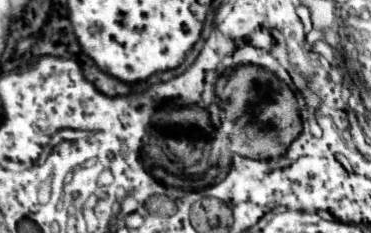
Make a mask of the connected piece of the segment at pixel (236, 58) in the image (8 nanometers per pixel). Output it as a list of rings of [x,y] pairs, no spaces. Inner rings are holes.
[[[239,43],[236,46],[234,53],[225,58],[222,62],[222,65],[229,68],[234,68],[239,65],[247,65],[247,64],[255,64],[259,65],[259,67],[263,67],[265,71],[269,71],[269,73],[273,73],[277,79],[281,79],[289,89],[293,89],[296,92],[296,98],[298,101],[299,108],[301,109],[301,118],[305,119],[305,115],[308,113],[308,107],[302,98],[301,92],[295,87],[295,83],[293,83],[293,77],[291,77],[291,73],[271,55],[271,53],[267,53],[267,51],[263,51],[263,49],[257,49],[250,46],[246,46],[246,44]]]

